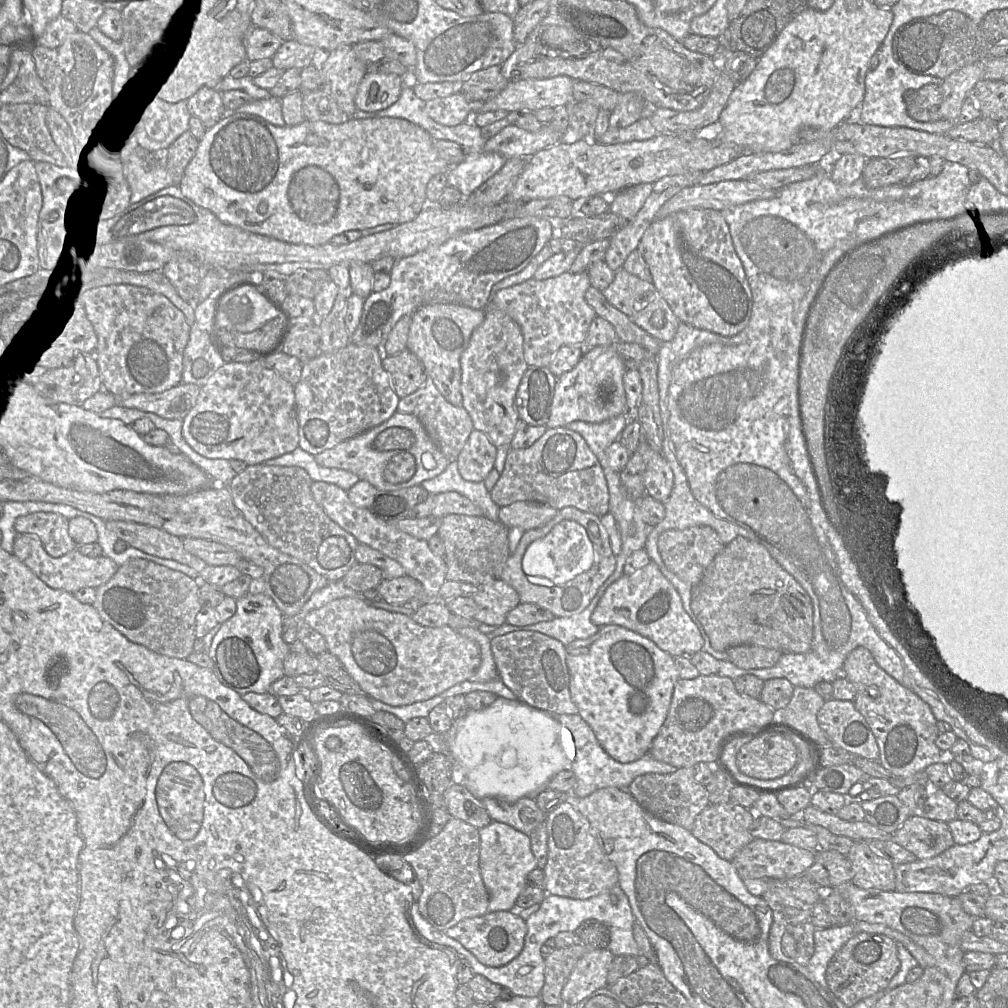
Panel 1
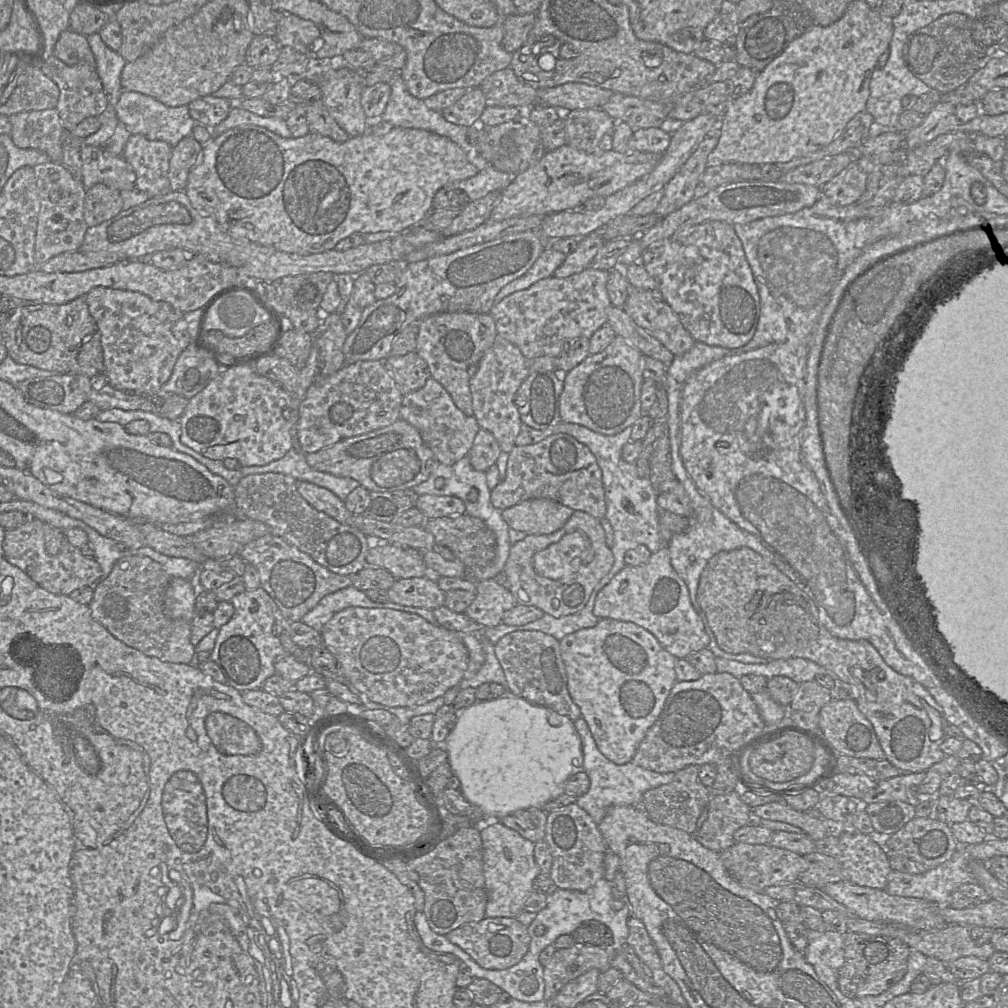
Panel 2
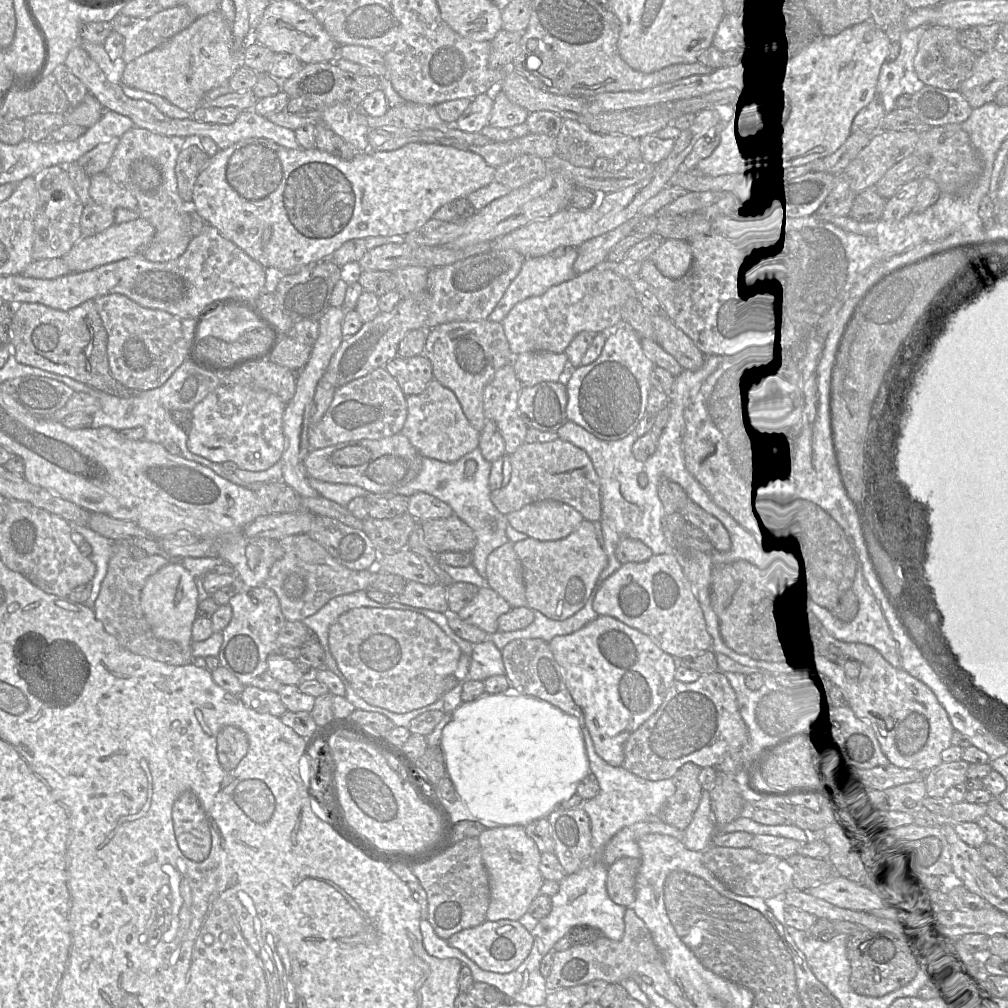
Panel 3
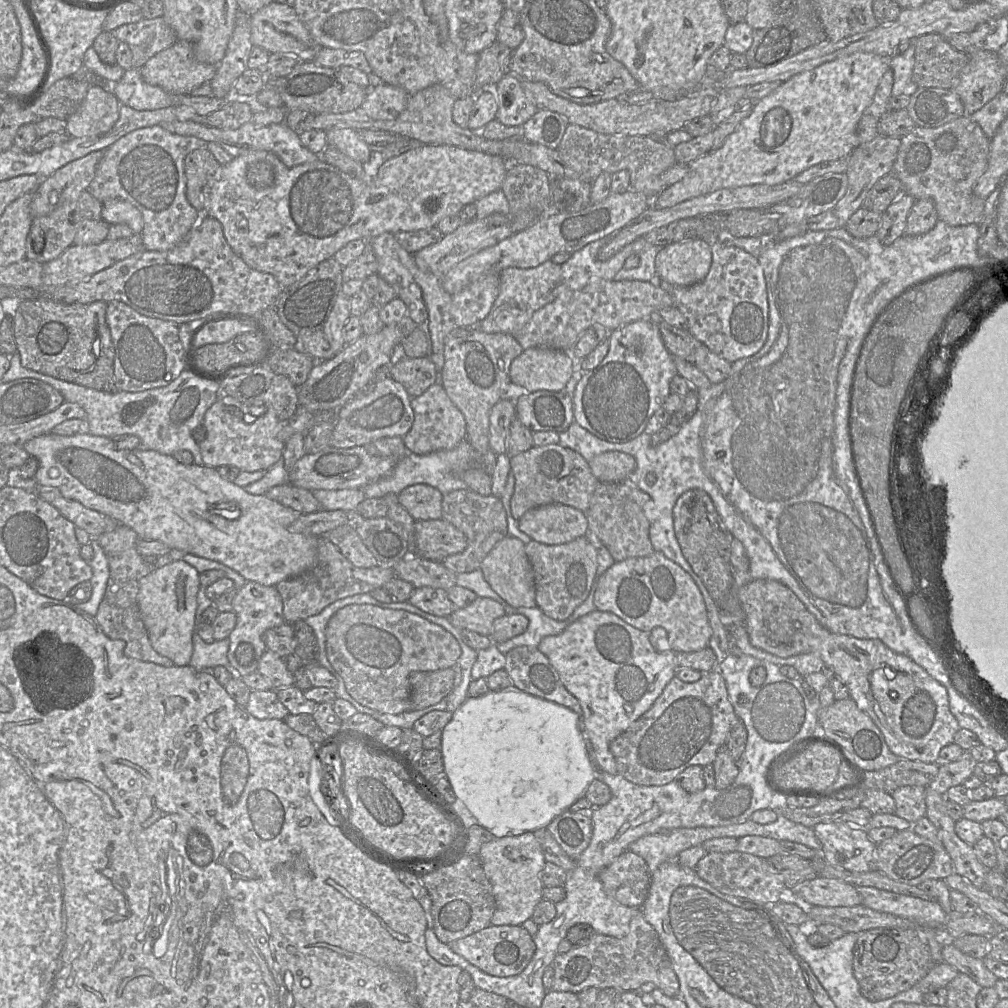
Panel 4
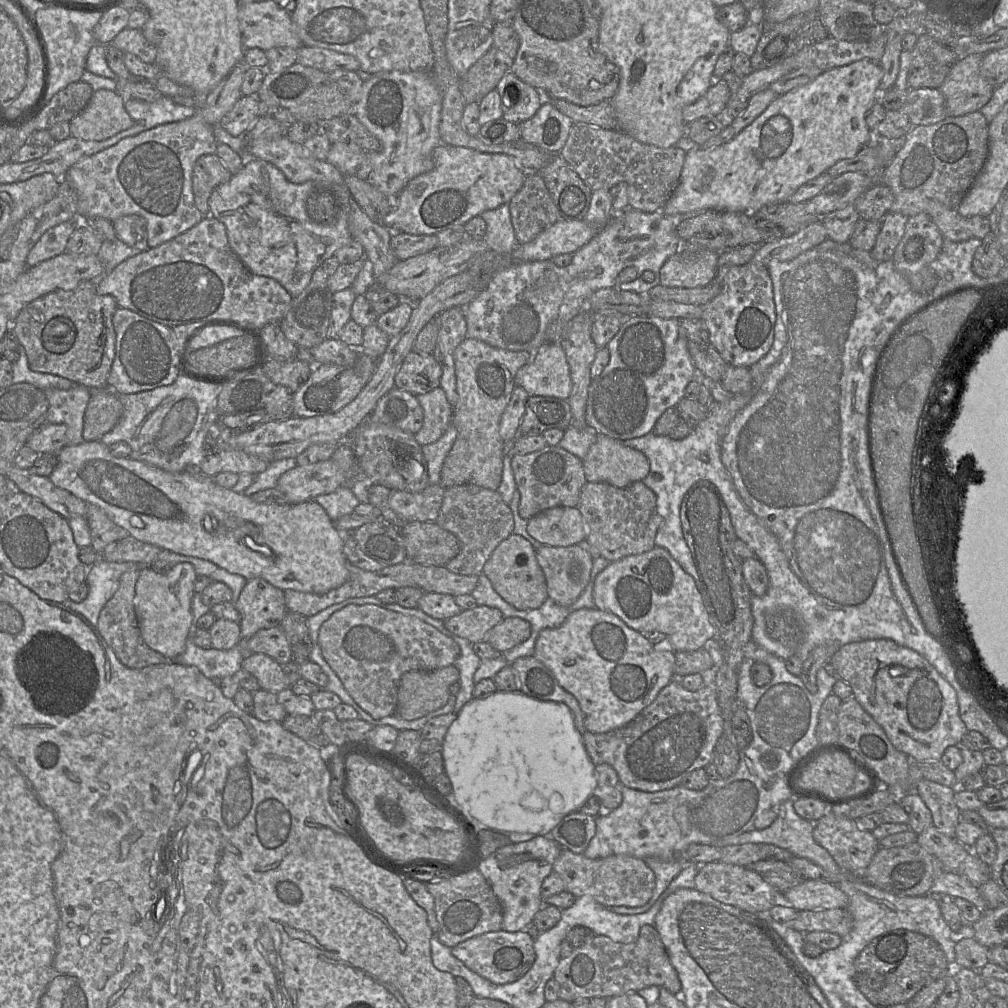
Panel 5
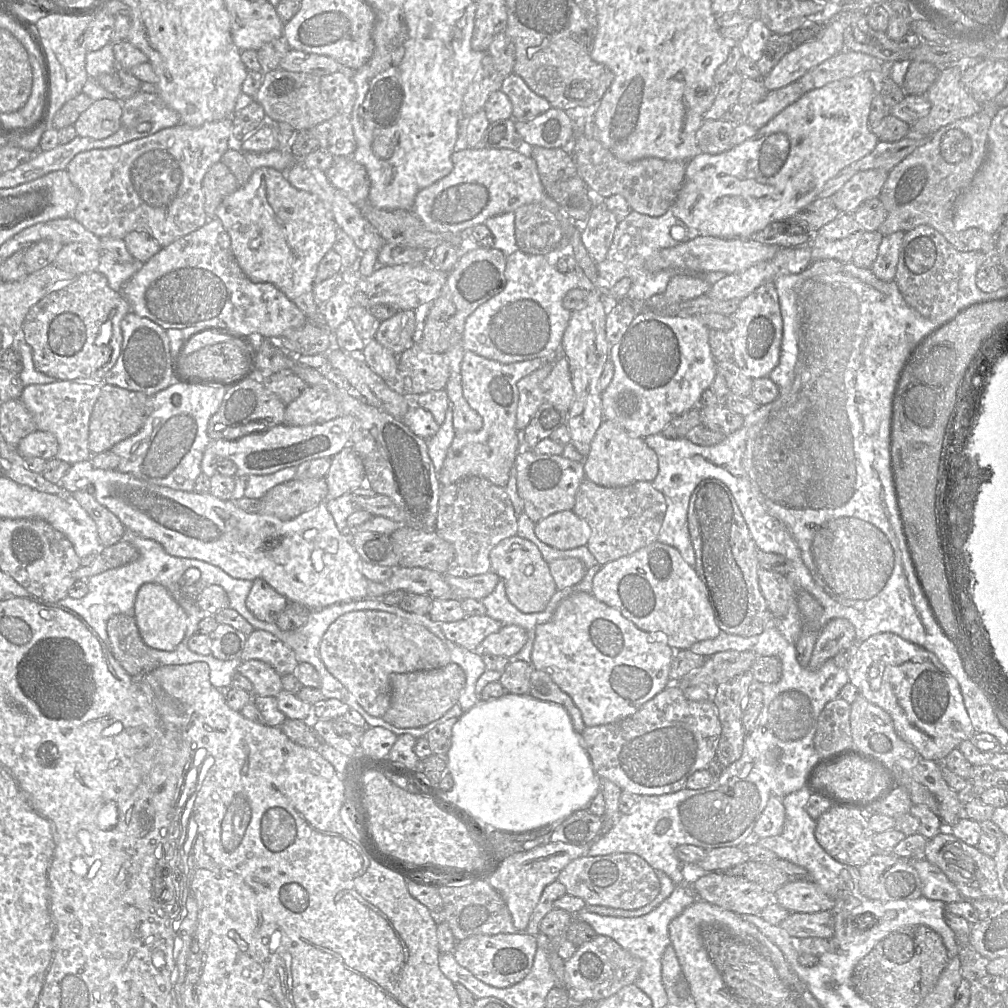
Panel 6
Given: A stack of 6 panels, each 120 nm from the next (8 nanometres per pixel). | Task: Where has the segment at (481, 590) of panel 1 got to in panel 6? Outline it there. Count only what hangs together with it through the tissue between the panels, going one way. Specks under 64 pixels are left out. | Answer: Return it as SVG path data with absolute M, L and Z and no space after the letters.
M486 614L466 616L459 621L441 624L448 640L470 651L479 651L482 641L488 635L498 632L502 626L500 622Z

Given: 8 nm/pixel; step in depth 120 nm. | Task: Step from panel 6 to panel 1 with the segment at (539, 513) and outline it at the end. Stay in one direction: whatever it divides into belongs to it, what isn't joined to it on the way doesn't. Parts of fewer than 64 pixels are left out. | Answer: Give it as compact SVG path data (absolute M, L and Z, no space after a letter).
M563 427L548 429L529 448L511 449L490 495L499 507L527 501L556 510L573 507L598 517L609 512L609 491L603 468L585 440Z

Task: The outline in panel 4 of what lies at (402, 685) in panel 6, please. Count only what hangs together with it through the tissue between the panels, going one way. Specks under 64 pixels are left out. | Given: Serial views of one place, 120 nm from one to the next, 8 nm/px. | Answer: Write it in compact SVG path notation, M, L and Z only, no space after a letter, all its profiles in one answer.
M453 667L436 671L412 672L410 683L410 710L421 710L439 703L453 692Z

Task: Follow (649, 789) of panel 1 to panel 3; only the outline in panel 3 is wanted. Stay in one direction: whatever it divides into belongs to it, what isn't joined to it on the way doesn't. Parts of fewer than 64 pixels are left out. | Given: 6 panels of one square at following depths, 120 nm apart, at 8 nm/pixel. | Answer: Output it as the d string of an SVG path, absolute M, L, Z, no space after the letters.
M694 763L684 764L671 779L676 791L662 808L659 819L679 830L685 831L696 812L703 789L698 781L701 767Z

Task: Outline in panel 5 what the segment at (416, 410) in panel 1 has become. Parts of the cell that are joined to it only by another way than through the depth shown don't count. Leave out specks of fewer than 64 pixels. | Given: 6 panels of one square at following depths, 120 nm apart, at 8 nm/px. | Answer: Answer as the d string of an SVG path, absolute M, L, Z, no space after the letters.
M440 386L426 394L416 395L416 399L423 409L423 425L414 434L415 440L421 446L432 444L452 424L453 407Z

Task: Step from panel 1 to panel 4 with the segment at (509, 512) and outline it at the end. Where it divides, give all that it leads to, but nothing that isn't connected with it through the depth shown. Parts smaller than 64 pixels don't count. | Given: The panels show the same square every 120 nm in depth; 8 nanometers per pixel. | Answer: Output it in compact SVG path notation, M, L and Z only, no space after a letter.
M563 504L530 509L517 520L517 524L531 540L546 545L565 544L589 535L585 513Z

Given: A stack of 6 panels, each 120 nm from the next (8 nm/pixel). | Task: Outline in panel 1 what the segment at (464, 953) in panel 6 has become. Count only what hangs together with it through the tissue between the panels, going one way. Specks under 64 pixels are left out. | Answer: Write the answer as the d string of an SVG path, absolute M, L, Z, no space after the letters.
M513 908L510 911L488 912L482 916L463 919L444 933L457 940L482 964L499 967L506 965L520 954L527 927L526 921L519 916L517 909Z

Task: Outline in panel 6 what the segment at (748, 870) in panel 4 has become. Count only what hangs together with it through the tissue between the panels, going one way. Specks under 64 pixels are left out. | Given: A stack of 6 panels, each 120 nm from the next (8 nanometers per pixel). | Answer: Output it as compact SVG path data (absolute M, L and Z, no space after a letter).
M708 872L693 885L698 900L703 900L740 916L758 915L773 902L773 896L758 884L724 872Z

